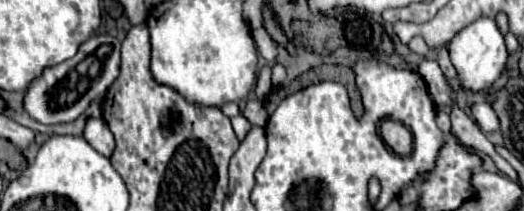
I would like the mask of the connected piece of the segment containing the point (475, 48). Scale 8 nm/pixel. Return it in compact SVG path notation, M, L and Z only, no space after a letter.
M482 16L476 22L462 28L450 42L450 58L458 70L458 78L462 80L464 88L470 88L472 92L482 92L482 90L490 88L498 80L500 72L504 70L504 66L508 62L504 34L500 32L496 20Z

